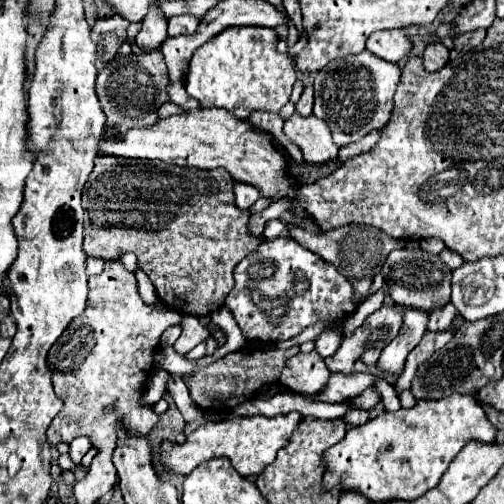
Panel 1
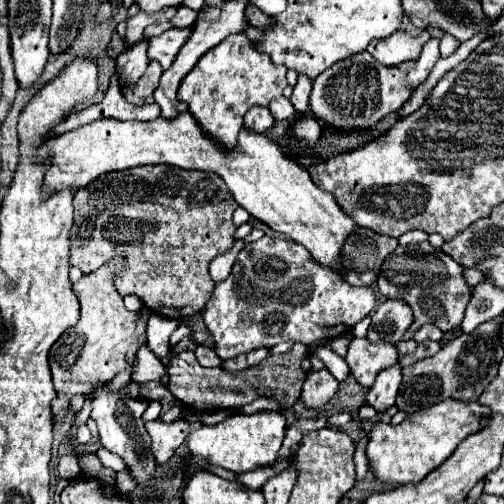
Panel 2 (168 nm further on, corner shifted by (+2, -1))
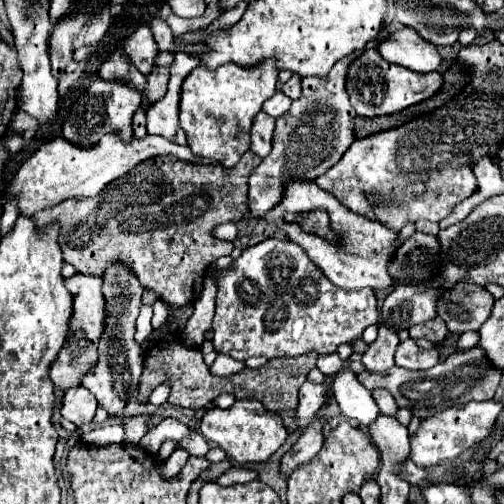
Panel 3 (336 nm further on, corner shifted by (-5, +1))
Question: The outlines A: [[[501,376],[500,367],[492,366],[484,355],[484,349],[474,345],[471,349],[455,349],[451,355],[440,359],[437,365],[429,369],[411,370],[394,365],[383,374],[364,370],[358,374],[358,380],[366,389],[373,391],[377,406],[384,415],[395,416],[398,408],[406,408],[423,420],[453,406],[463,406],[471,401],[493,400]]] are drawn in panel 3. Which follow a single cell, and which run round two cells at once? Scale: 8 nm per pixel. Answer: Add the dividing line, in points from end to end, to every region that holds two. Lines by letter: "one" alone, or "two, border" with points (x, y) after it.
A: two, border (373, 391), (378, 387), (388, 390), (398, 407)

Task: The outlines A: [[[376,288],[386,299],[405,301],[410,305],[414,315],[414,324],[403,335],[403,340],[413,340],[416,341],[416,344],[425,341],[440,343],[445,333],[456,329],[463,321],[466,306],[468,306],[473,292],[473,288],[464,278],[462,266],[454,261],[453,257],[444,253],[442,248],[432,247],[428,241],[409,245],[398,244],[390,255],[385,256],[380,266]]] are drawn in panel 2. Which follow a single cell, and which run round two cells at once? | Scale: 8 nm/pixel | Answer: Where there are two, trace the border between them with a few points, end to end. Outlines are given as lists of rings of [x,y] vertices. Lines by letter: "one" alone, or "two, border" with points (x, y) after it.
A: two, border (445, 332), (432, 323), (426, 323), (422, 324), (413, 333), (413, 339)

